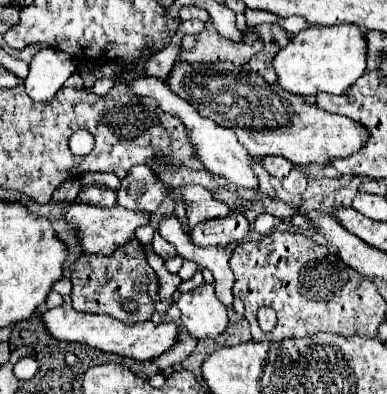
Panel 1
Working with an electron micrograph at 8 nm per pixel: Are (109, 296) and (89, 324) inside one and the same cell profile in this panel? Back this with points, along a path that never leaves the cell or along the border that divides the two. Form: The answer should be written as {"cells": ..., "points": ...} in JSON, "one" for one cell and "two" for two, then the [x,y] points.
{"cells":"two","points":[[72,307],[75,311],[86,312],[86,314],[107,314],[123,323],[127,323],[127,325],[136,325],[151,320]]}

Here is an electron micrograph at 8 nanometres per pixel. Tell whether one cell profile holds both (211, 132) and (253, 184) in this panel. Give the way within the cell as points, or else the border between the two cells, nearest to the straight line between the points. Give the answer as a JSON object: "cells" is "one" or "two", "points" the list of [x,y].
{"cells":"one","points":[[229,159]]}

